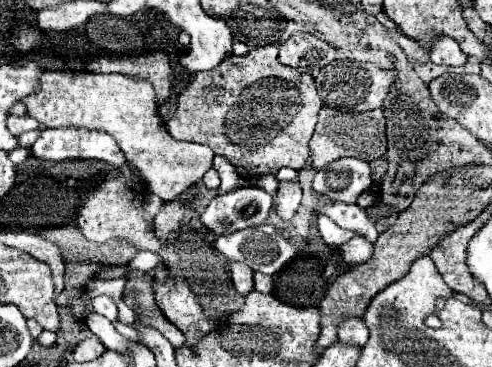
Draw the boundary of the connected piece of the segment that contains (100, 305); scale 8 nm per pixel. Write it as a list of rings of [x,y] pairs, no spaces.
[[[98,296],[98,298],[94,298],[94,312],[106,316],[112,322],[118,318],[118,308],[116,308],[116,304],[114,304],[114,300],[110,296]]]

